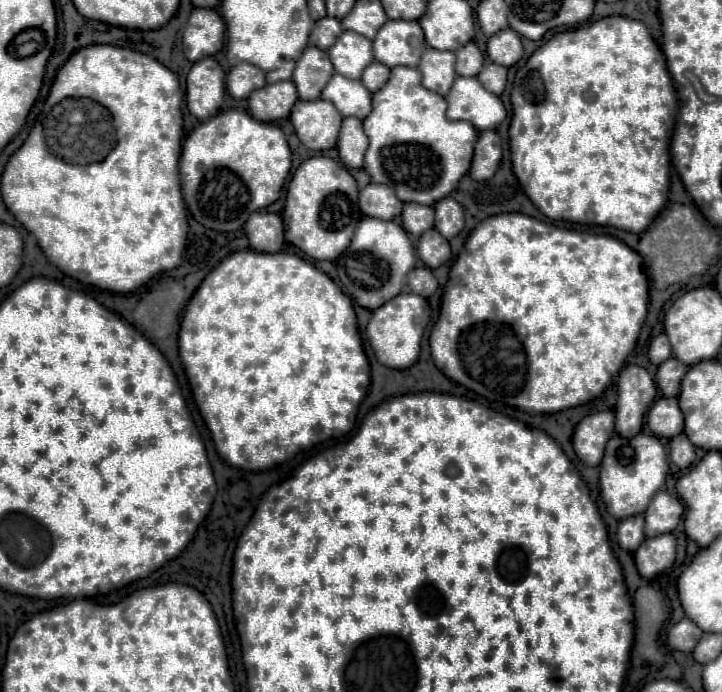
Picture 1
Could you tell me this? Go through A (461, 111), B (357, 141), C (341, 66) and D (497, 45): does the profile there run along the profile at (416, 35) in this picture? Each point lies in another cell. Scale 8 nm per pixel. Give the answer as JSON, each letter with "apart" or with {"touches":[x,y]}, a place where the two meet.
{"A":"apart","B":"apart","C":{"touches":[372,50]},"D":"apart"}

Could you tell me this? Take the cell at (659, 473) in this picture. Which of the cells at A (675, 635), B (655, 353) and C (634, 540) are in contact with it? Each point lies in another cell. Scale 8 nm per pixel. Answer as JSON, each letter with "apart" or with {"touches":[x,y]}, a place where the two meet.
{"A":"apart","B":"apart","C":{"touches":[631,516]}}

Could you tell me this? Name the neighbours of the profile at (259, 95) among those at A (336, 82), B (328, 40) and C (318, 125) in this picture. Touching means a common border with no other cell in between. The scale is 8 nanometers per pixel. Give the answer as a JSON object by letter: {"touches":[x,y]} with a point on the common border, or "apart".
{"A":"apart","B":"apart","C":{"touches":[291,109]}}

